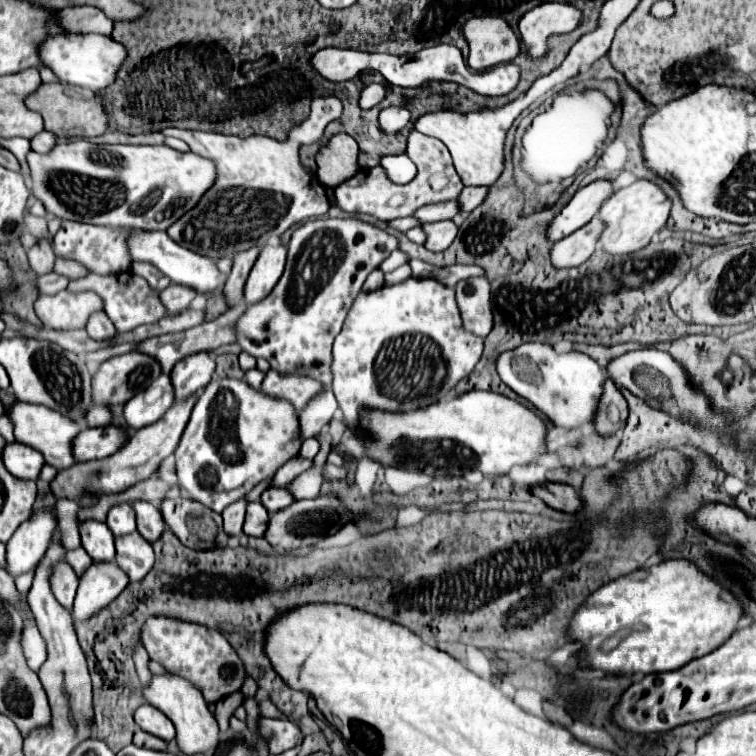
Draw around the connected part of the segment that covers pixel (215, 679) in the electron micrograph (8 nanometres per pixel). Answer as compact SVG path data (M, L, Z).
M163 614L149 616L141 628L141 642L151 660L159 662L165 670L175 672L187 680L191 680L205 696L209 704L215 704L223 696L237 692L243 684L245 668L239 660L237 652L231 648L227 638L213 628L203 624L187 622L181 618L169 618Z

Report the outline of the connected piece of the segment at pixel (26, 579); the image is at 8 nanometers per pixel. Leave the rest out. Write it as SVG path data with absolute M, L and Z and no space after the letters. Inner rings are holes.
M37 564L35 566L35 568L33 568L33 570L30 570L29 572L22 574L21 576L19 576L16 580L16 587L17 590L23 594L23 593L27 593L32 585L32 580L35 574L35 570L37 568L39 564Z

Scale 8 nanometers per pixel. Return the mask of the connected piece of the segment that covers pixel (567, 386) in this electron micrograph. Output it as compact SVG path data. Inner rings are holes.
M539 342L503 352L497 362L497 372L521 398L529 400L555 426L565 430L579 428L581 424L593 424L599 398L603 396L603 384L607 380L607 370L603 370L593 358L581 352L557 354L551 346Z

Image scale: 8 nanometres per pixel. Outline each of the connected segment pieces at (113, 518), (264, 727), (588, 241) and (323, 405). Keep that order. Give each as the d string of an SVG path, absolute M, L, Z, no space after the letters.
M131 502L115 504L107 514L107 526L113 534L131 534L135 532L135 510Z
M261 718L259 720L261 734L269 740L271 754L281 754L289 748L295 748L303 742L303 734L299 726L291 718Z
M593 218L589 224L585 224L577 232L555 242L551 248L553 268L563 270L563 268L575 268L583 264L597 250L597 238L601 230L603 230L603 224L597 218Z
M325 388L323 394L315 396L305 410L299 414L299 432L301 432L301 442L307 438L315 438L319 430L331 422L333 412L337 410L337 400L329 388Z

